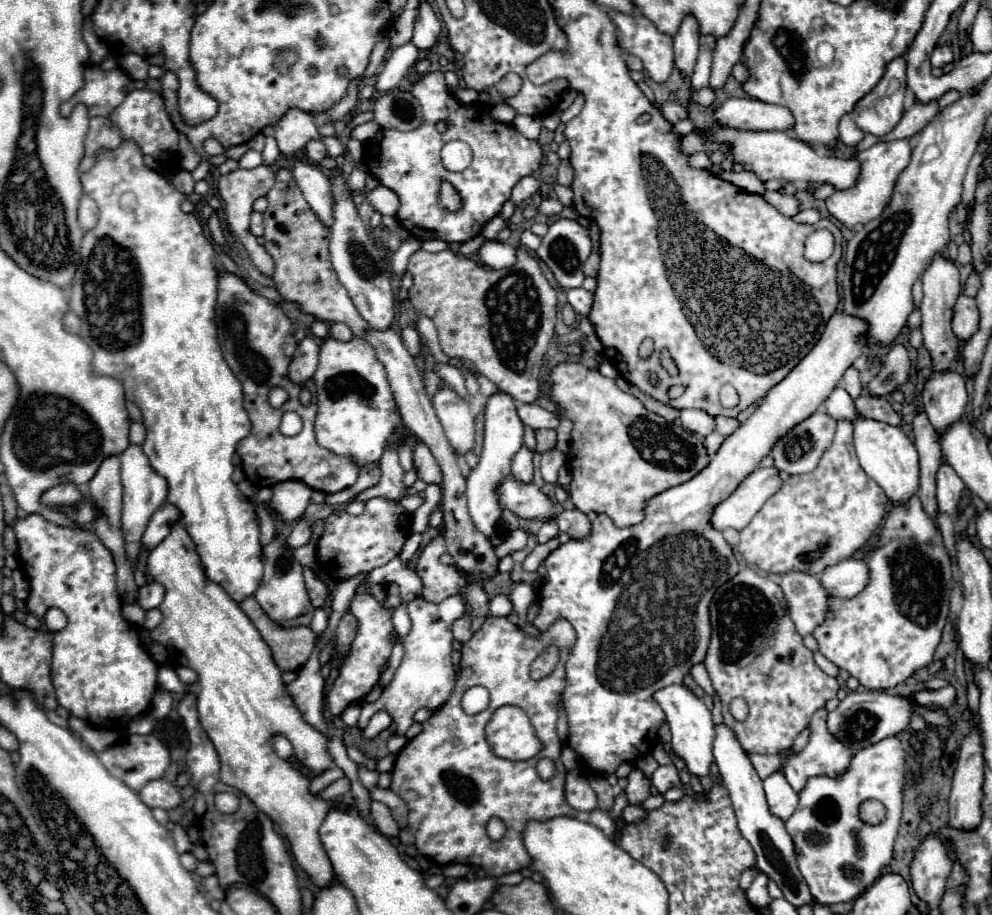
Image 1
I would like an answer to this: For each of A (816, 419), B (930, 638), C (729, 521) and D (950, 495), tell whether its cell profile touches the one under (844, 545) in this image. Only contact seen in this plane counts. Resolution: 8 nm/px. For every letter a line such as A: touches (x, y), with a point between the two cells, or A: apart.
A: touches (822, 454)
B: touches (885, 517)
C: touches (761, 507)
D: apart

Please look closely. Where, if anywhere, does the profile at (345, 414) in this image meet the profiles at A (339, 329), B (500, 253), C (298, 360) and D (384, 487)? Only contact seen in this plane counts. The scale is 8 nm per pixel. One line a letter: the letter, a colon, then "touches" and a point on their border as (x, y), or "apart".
A: touches (341, 339)
B: apart
C: touches (317, 360)
D: touches (388, 444)

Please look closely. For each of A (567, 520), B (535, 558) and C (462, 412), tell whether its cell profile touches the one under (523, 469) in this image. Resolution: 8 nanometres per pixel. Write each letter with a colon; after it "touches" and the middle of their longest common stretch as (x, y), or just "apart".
A: apart
B: apart
C: apart

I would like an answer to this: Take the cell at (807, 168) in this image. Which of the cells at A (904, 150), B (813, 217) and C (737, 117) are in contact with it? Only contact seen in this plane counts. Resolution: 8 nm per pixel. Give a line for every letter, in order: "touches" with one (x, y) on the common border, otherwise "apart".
A: touches (858, 176)
B: apart
C: touches (754, 130)

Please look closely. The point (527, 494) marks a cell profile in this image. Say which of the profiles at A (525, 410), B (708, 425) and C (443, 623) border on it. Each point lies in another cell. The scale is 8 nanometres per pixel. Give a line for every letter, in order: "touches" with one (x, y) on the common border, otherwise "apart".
A: apart
B: apart
C: apart

